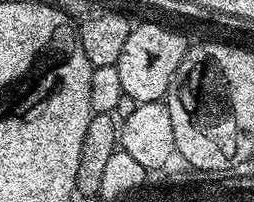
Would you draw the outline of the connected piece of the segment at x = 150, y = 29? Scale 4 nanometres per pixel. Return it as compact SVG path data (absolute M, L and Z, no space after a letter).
M138 23L132 26L129 38L116 61L117 73L121 73L121 89L138 103L158 103L166 96L173 81L173 73L181 65L189 46L189 40L179 31L170 31L159 23Z

